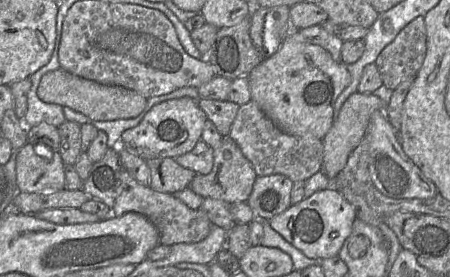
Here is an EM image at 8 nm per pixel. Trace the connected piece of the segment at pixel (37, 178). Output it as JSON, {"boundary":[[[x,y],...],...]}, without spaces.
{"boundary":[[[27,142],[17,153],[18,192],[53,192],[65,189],[65,164],[57,151]]]}

